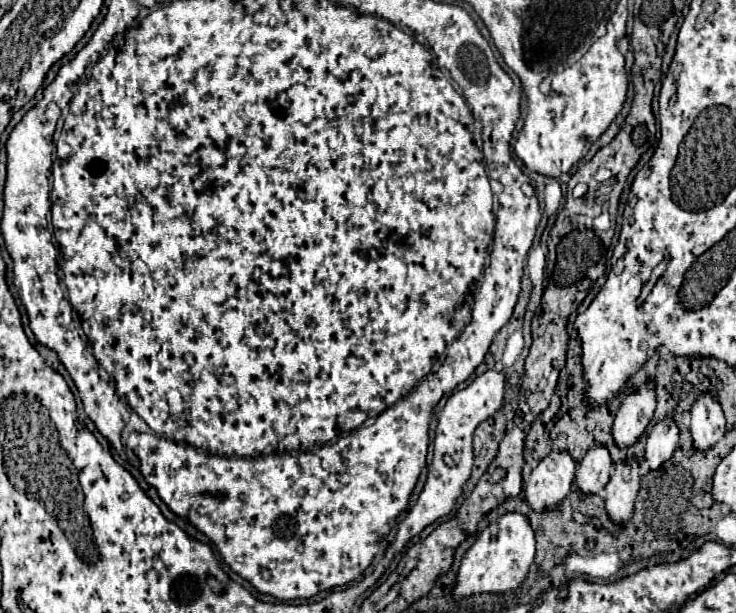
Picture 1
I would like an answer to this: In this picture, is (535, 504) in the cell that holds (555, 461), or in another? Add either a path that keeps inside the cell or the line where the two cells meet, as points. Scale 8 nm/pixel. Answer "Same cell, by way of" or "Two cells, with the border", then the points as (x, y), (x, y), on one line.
Same cell, by way of (556, 484)

